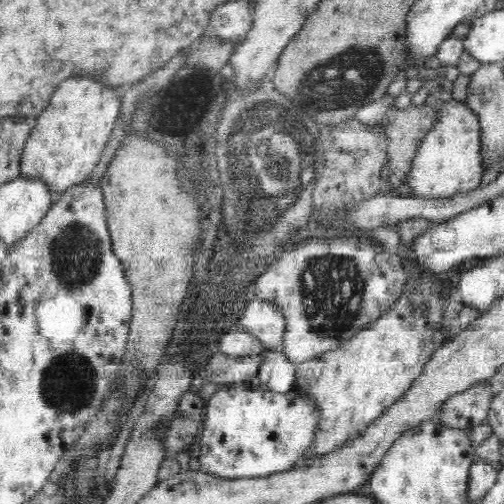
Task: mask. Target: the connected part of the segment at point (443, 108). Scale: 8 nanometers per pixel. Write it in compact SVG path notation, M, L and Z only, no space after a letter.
M438 101L438 122L426 133L411 160L411 166L403 178L409 184L414 198L452 198L480 187L483 178L484 159L480 150L480 121L478 115L465 101Z

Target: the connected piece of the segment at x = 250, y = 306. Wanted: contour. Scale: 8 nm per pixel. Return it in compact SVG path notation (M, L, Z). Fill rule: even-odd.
M264 299L246 301L236 327L246 330L262 342L265 349L279 350L283 344L286 320L276 303Z

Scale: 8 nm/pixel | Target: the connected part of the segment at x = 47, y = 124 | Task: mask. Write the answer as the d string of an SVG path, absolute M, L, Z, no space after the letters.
M70 78L62 82L62 86L58 86L58 90L52 95L49 107L36 117L34 128L30 130L21 156L20 176L42 181L55 195L89 179L116 126L121 106L116 87L99 84L94 80L90 82L90 78Z

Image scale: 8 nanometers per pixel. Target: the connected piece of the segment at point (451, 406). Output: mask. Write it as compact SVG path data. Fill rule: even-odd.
M484 380L460 394L454 394L444 404L444 410L437 418L443 426L470 430L487 421L491 400L489 381Z

